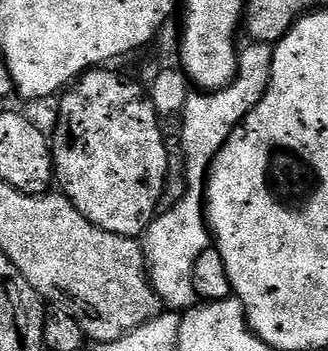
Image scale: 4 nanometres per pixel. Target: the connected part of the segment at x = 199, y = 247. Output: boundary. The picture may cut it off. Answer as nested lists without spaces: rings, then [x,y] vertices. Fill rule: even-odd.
[[[250,42],[249,47],[242,46],[237,56],[237,75],[232,82],[222,91],[210,93],[191,93],[186,98],[185,110],[179,115],[181,121],[181,135],[179,142],[182,145],[183,157],[185,158],[185,176],[187,177],[187,189],[183,201],[175,205],[175,209],[161,211],[150,223],[143,236],[143,250],[147,264],[149,282],[153,284],[153,292],[158,300],[165,303],[173,311],[185,311],[192,303],[198,302],[197,290],[193,284],[195,273],[195,261],[211,247],[211,232],[205,217],[205,185],[209,178],[209,168],[212,167],[215,157],[223,149],[223,145],[231,137],[236,127],[252,113],[255,105],[267,93],[271,81],[271,69],[273,68],[273,47],[267,43]]]

